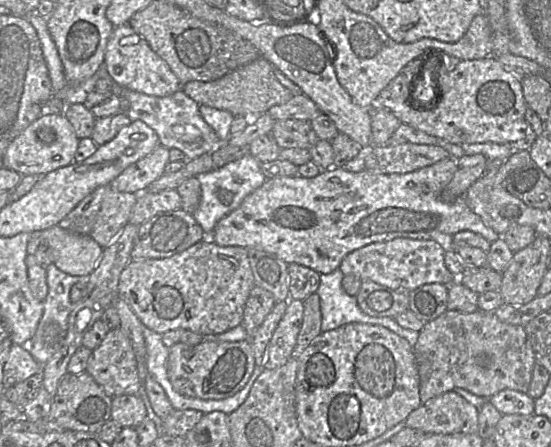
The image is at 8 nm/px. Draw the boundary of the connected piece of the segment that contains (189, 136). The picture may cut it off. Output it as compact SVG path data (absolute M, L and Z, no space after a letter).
M113 84L113 91L122 100L122 111L134 120L141 120L150 126L158 135L159 142L168 149L181 150L187 159L197 158L205 153L211 153L208 141L212 138L221 140L214 130L206 123L199 111L199 104L187 96L182 90L165 96L151 96L137 91L121 88Z

